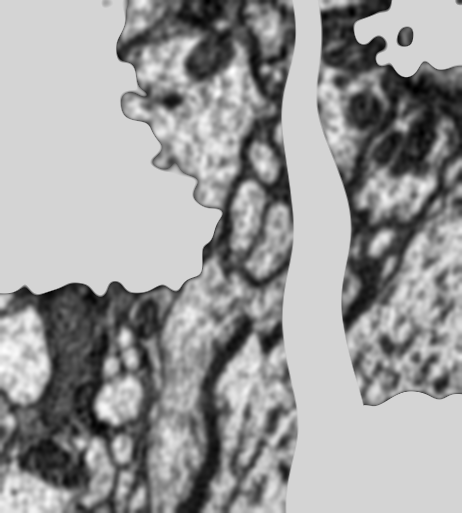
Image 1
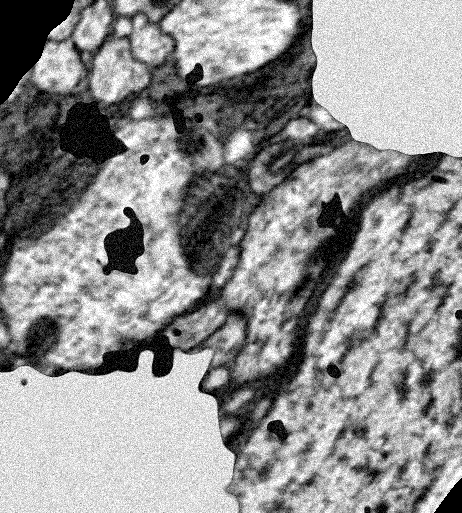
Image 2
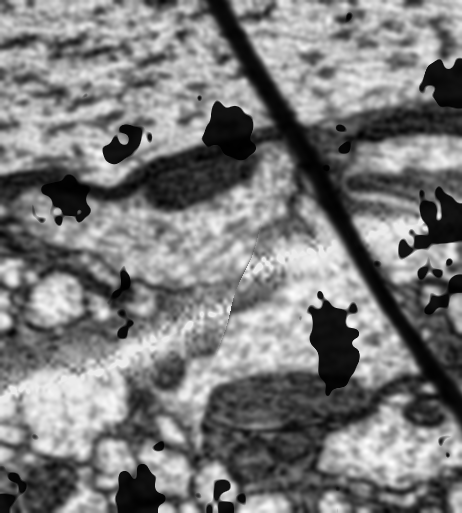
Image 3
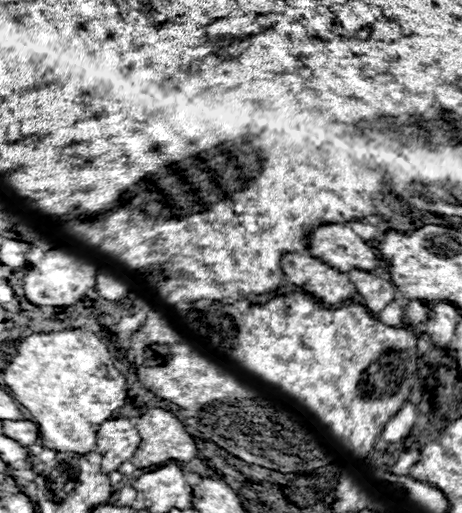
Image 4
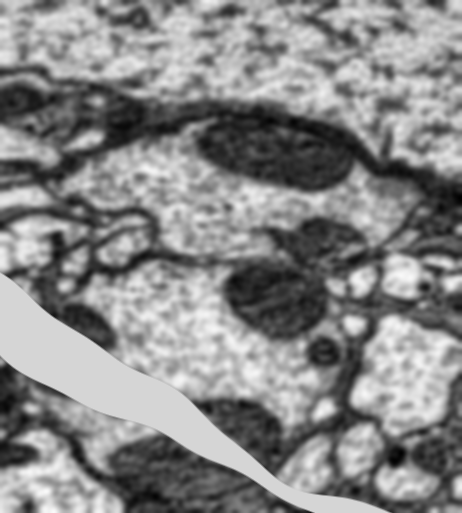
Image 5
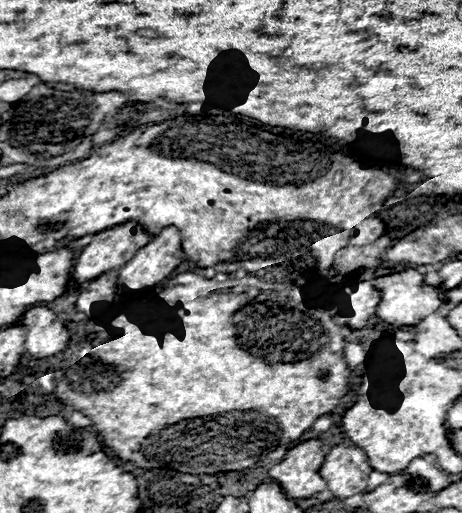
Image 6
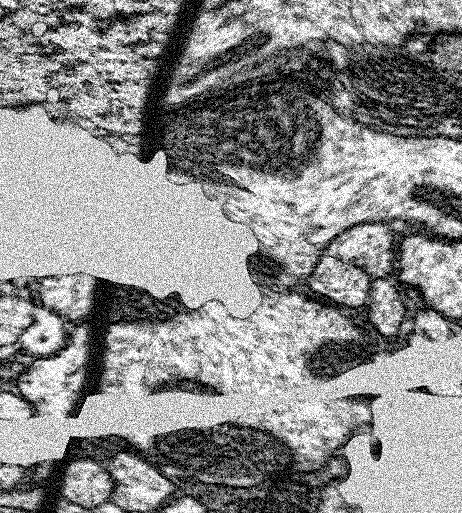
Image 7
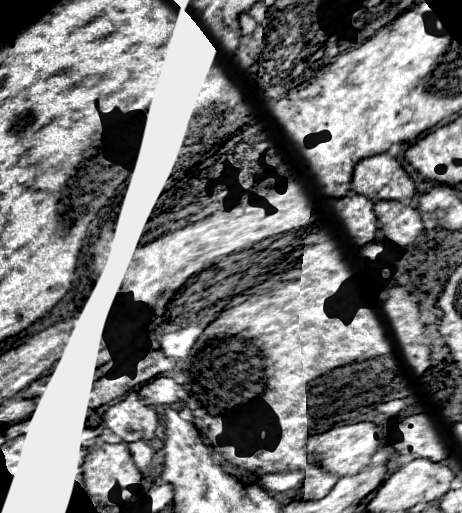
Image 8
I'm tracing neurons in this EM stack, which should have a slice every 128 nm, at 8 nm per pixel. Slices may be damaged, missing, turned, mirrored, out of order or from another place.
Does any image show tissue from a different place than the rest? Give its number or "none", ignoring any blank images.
none

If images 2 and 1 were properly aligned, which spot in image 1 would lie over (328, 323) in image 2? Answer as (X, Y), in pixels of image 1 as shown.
(367, 334)

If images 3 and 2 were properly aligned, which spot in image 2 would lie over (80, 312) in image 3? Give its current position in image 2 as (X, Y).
(310, 107)

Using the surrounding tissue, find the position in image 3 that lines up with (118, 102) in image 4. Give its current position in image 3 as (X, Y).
(115, 89)

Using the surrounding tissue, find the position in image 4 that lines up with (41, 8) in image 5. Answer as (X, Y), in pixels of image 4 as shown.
(444, 33)

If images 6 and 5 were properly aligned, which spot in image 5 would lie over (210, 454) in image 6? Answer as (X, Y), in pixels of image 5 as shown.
(197, 478)

